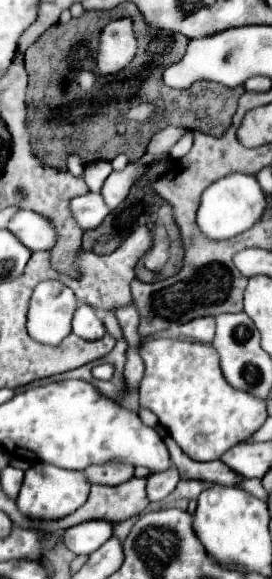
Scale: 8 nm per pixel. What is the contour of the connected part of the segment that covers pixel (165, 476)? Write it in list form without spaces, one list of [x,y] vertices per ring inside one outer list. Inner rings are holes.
[[[170,466],[168,470],[158,472],[158,474],[150,474],[146,478],[146,494],[148,494],[148,500],[150,502],[164,500],[176,488],[178,482],[180,482],[180,474],[178,474],[178,468],[176,466]]]

